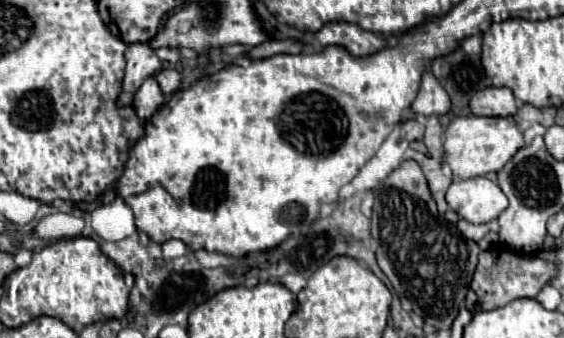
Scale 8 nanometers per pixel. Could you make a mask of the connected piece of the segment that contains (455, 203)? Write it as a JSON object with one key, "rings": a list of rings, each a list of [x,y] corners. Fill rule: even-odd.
{"rings":[[[485,176],[451,182],[445,200],[463,220],[473,224],[495,220],[507,208],[507,196],[499,184]]]}

